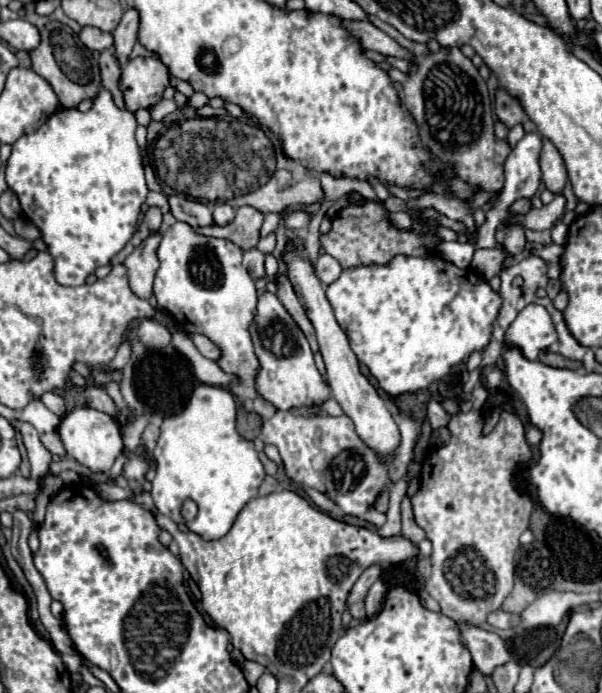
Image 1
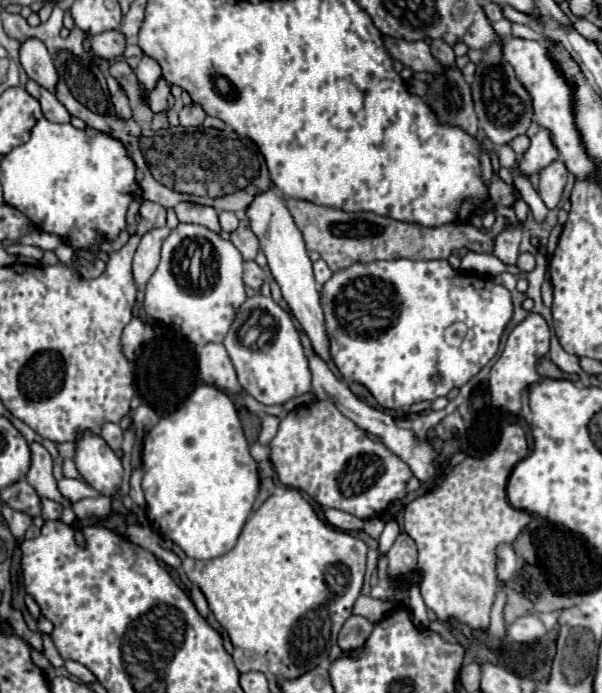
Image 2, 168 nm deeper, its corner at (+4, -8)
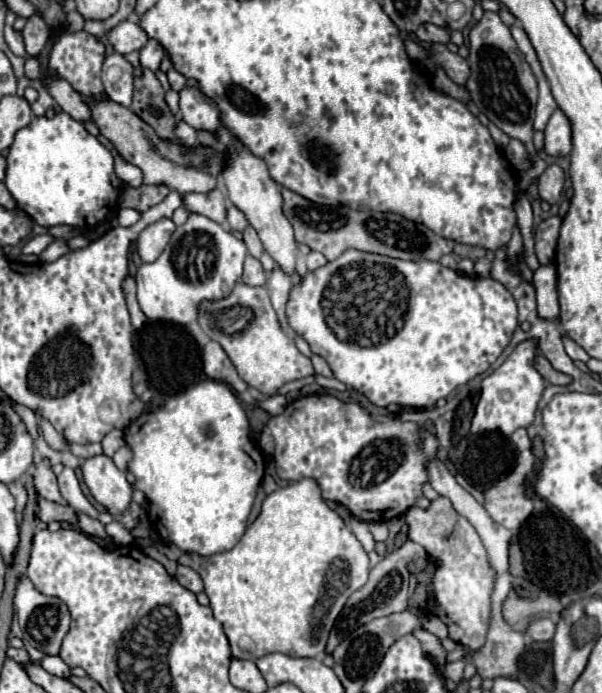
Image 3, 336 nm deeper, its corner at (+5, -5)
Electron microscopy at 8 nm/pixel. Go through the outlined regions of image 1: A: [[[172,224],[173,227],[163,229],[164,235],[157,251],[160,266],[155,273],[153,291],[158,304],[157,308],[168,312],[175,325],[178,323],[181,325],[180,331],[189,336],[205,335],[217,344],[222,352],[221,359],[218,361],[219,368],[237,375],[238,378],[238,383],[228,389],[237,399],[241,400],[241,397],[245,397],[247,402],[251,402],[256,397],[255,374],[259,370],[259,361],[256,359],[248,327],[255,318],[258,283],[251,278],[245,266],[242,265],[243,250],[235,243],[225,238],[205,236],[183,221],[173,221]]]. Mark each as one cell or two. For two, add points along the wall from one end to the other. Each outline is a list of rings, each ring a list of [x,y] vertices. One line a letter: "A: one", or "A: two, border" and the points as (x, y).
A: one

